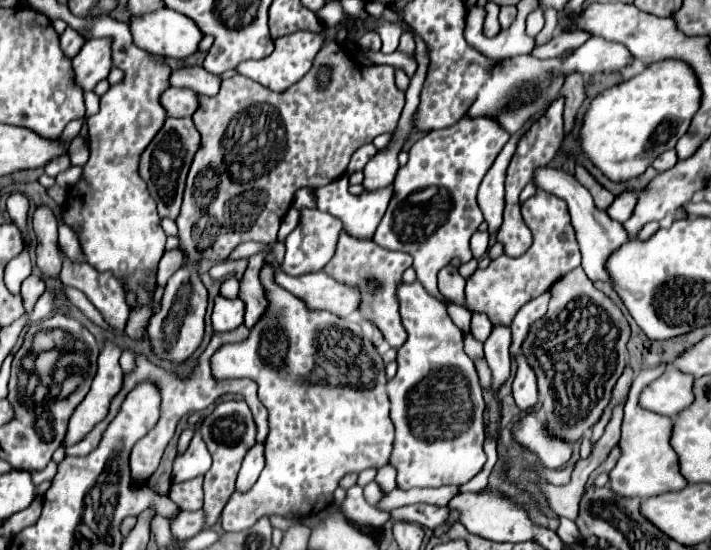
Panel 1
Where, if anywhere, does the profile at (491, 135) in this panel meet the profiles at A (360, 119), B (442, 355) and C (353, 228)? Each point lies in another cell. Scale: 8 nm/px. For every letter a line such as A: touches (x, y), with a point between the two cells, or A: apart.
A: apart
B: touches (443, 303)
C: touches (385, 211)

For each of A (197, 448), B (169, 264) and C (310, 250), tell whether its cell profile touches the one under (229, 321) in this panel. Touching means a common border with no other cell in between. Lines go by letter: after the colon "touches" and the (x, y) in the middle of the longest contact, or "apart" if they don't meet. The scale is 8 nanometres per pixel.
A: apart
B: apart
C: apart

